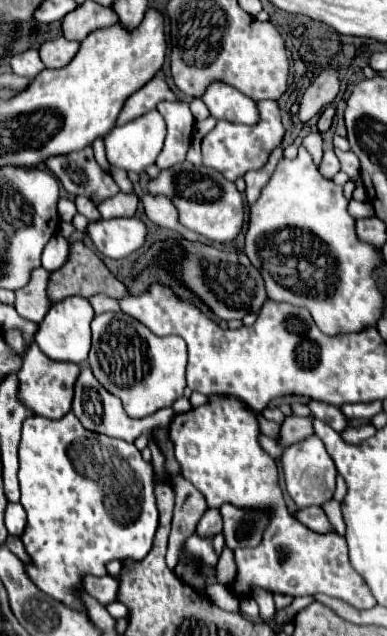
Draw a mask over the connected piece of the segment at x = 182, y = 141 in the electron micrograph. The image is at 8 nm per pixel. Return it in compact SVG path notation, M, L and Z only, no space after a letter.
M187 100L161 102L159 112L167 122L167 138L155 164L159 168L171 168L171 164L179 164L185 160L185 154L189 150L191 136L193 136L195 118L189 110Z

